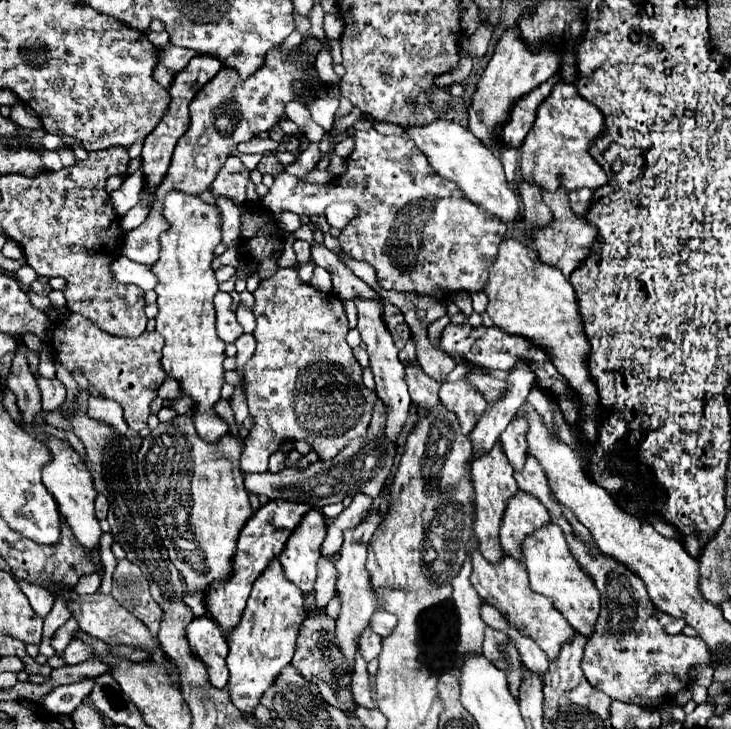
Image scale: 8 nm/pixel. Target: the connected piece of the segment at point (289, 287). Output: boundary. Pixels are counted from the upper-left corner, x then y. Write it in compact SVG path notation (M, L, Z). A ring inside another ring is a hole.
M293 268L277 270L271 278L261 280L259 288L253 292L255 304L253 314L257 328L253 332L257 348L253 358L245 366L243 388L247 396L249 416L253 418L253 428L245 438L245 450L241 454L243 472L265 472L269 456L281 448L287 440L305 440L319 456L319 460L331 460L337 456L349 440L363 438L367 434L371 412L377 402L373 390L369 390L361 380L361 364L345 342L349 332L349 322L341 300L331 292L321 292L311 284L297 278Z

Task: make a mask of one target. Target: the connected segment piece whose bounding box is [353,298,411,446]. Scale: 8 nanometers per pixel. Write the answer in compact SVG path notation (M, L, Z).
M355 298L353 300L357 306L357 316L359 316L359 324L357 330L367 346L367 354L369 354L369 366L375 374L375 392L379 396L379 400L383 400L383 404L387 406L387 422L385 422L385 438L391 440L397 446L399 434L405 426L407 420L407 412L409 412L409 392L407 392L407 382L403 380L403 364L399 360L399 350L395 348L393 340L391 340L391 332L385 326L383 320L383 304L379 300L373 298Z

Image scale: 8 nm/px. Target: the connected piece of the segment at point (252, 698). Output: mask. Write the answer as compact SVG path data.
M273 558L265 572L255 580L239 626L227 634L229 694L239 710L253 712L259 704L259 696L273 684L281 668L291 662L297 630L305 616L303 610L303 592L287 580L279 558Z

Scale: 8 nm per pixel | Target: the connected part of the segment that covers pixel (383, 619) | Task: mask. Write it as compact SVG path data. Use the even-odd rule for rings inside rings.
M375 612L369 624L371 624L371 628L377 634L381 634L385 638L385 636L389 636L393 632L395 622L397 622L397 616L395 614L391 614L391 612Z

